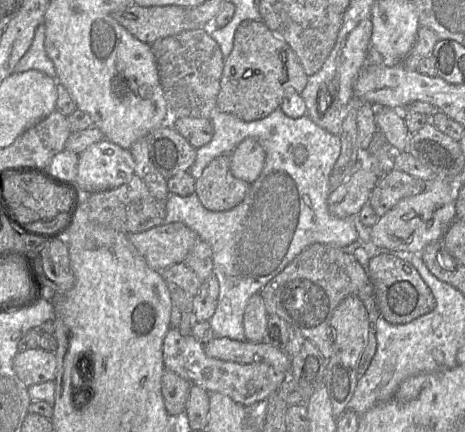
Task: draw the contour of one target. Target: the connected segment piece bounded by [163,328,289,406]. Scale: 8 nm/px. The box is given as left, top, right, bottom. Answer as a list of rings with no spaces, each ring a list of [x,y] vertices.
[[[169,328],[163,341],[164,367],[191,385],[201,386],[209,393],[223,393],[243,406],[265,401],[278,391],[289,377],[288,371],[281,371],[264,362],[241,364],[208,357],[204,352],[203,345],[194,336],[183,336],[177,328]]]

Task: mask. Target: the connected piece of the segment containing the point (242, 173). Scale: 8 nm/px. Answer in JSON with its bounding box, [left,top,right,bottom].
[230,138,266,184]

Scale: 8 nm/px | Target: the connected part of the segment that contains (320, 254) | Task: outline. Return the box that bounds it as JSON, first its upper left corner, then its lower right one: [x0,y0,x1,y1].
[260,244,381,380]

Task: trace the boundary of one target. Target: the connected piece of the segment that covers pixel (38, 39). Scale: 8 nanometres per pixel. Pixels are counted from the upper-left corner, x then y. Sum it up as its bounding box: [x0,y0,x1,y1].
[14,22,57,80]

